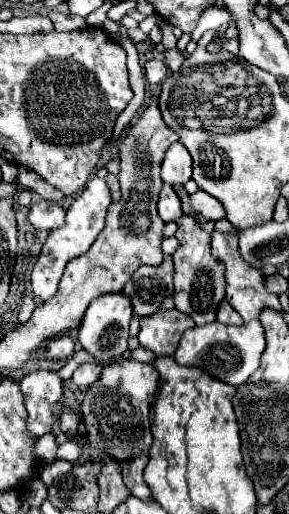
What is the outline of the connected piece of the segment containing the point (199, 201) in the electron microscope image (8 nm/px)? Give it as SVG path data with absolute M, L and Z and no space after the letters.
M197 190L195 194L191 194L189 200L191 200L193 210L199 212L201 216L205 216L207 220L219 220L219 218L223 218L223 214L225 214L225 210L223 210L223 206L217 202L217 198L213 198L211 194L207 194L207 192L203 192L203 190Z

